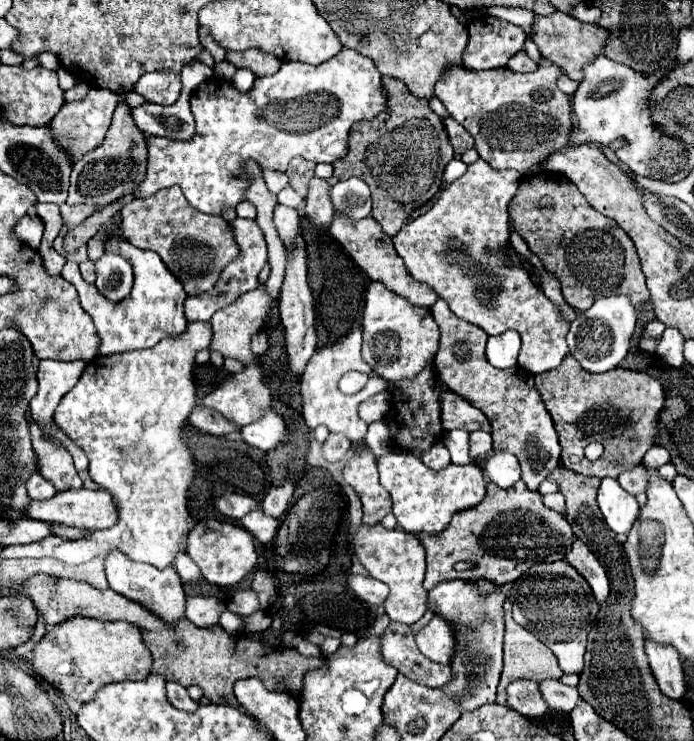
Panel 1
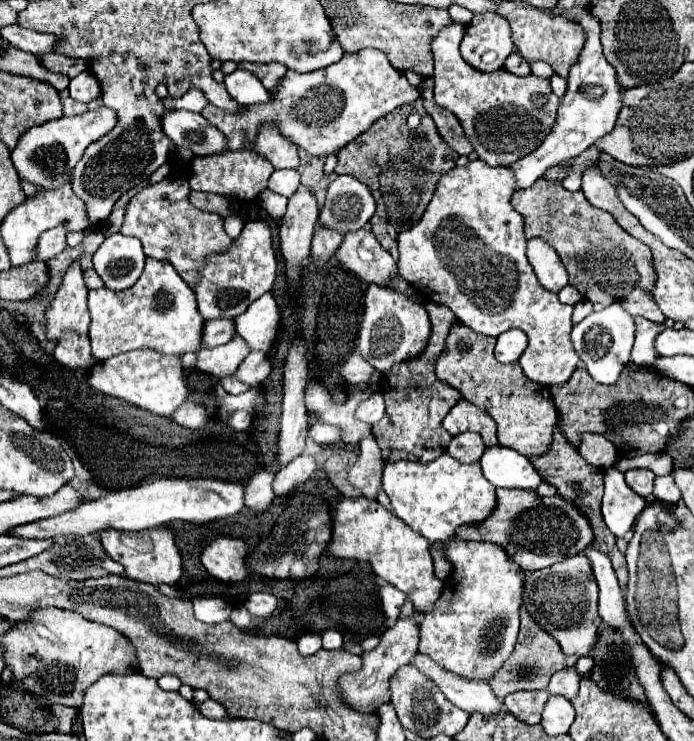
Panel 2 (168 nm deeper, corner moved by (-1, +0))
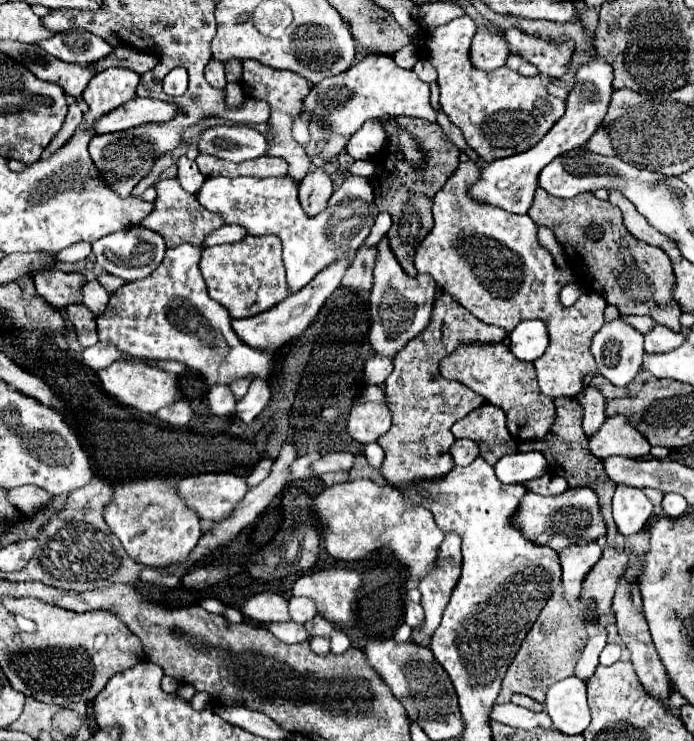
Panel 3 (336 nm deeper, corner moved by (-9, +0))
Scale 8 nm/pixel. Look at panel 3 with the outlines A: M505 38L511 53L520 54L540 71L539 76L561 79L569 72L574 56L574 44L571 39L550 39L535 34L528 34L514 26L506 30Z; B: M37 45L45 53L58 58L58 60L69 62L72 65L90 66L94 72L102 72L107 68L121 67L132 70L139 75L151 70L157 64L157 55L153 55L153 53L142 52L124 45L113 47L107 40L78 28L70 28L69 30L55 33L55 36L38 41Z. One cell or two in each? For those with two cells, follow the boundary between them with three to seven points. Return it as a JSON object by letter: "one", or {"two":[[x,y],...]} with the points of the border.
{"A":"one","B":{"two":[[113,47],[109,54],[88,65]]}}

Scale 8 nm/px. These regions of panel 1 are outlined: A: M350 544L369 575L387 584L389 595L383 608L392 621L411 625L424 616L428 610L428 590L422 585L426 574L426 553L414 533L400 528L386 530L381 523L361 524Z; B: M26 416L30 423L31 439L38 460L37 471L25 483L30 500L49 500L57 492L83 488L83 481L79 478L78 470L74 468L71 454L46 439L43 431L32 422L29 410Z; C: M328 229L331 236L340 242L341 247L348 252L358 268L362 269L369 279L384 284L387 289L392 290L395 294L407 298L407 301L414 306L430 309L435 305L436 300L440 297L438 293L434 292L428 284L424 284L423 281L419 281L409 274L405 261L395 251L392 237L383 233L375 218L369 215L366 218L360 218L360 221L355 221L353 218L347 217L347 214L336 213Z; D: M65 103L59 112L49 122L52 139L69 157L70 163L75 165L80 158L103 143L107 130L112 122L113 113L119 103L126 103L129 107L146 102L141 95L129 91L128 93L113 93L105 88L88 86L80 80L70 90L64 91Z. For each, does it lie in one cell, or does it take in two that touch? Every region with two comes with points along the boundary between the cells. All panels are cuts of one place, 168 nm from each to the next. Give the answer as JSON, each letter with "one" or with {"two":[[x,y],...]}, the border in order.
{"A":"one","B":{"two":[[37,469],[47,480],[57,491]]},"C":"one","D":{"two":[[90,87],[86,95],[81,99],[65,101]]}}

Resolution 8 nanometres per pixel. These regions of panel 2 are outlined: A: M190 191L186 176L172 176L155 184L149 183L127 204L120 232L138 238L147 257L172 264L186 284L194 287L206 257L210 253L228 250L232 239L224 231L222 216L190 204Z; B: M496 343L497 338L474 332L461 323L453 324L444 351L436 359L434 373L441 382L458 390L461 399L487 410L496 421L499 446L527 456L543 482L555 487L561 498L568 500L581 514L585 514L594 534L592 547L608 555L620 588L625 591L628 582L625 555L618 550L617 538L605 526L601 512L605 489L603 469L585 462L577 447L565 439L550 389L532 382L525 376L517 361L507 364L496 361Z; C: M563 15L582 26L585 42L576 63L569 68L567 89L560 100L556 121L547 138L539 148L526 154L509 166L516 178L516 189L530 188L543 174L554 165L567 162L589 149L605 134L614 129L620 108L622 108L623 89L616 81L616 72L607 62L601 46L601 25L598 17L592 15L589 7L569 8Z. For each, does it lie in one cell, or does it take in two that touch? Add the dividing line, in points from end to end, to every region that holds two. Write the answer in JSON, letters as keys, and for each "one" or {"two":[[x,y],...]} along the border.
{"A":"one","B":{"two":[[558,423],[552,428],[551,441],[545,451],[528,458]]},"C":"one"}

